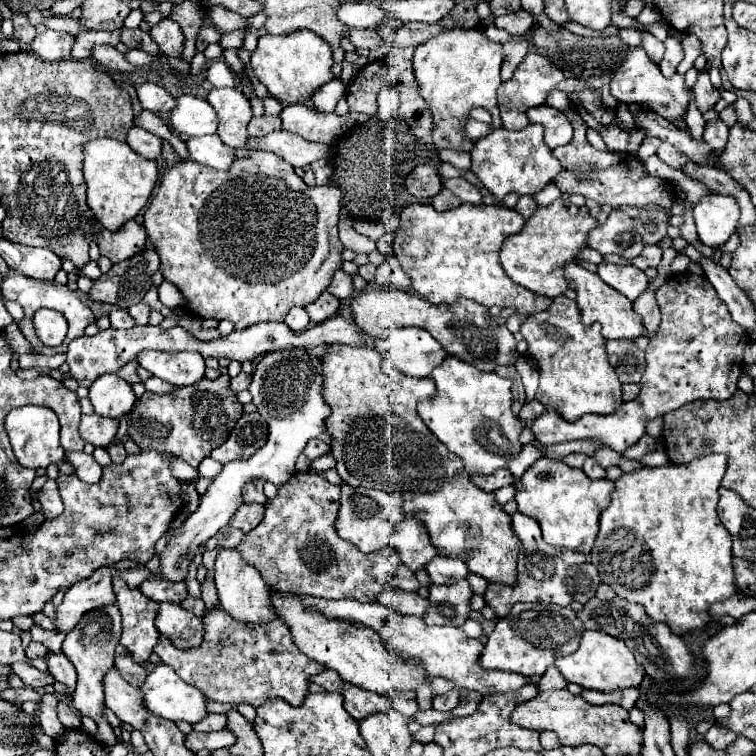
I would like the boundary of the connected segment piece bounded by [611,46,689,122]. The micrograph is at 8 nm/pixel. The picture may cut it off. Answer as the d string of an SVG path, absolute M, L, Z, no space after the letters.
M641 46L629 50L627 60L621 64L621 68L617 70L617 74L611 80L611 94L621 102L647 102L659 116L663 116L671 122L681 118L681 114L687 110L687 102L689 102L685 78L679 74L675 74L671 80L665 78L661 74L659 66L655 62L651 62L651 58L647 58L647 54Z

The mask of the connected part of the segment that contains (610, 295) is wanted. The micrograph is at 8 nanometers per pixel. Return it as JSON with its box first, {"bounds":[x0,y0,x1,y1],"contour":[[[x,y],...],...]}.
{"bounds":[563,262,645,340],"contour":[[[569,262],[567,266],[563,266],[565,270],[565,278],[575,282],[575,292],[577,292],[577,304],[581,310],[581,318],[585,326],[591,326],[593,322],[599,322],[603,326],[603,336],[607,340],[633,340],[643,336],[645,326],[639,318],[639,314],[635,314],[633,304],[619,294],[615,288],[607,286],[597,274],[581,268],[577,262]]]}

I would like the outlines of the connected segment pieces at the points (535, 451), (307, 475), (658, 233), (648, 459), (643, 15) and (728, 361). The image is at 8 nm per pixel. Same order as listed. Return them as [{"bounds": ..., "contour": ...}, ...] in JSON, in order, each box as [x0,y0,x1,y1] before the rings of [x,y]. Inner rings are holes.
[{"bounds":[509,444,545,480],"contour":[[[527,444],[527,446],[523,446],[523,450],[521,450],[519,456],[515,458],[515,462],[511,462],[509,470],[511,470],[511,474],[519,480],[519,478],[523,476],[523,472],[525,472],[535,460],[539,460],[539,458],[543,458],[543,456],[545,456],[545,454],[543,454],[541,448],[533,446],[533,444]]]},{"bounds":[237,472,419,602],"contour":[[[297,472],[293,474],[283,486],[279,486],[279,494],[273,500],[267,500],[265,504],[265,518],[257,528],[253,528],[241,544],[237,546],[237,552],[241,558],[257,568],[267,582],[271,590],[277,592],[293,592],[293,594],[311,594],[317,598],[327,600],[359,600],[359,602],[377,602],[377,596],[387,588],[399,588],[399,590],[419,590],[419,582],[403,562],[399,562],[399,556],[395,550],[385,548],[375,554],[363,554],[349,542],[341,540],[335,530],[335,518],[339,512],[339,490],[341,486],[329,484],[323,476],[317,472]]]},{"bounds":[547,90,675,244],"contour":[[[553,90],[549,96],[547,96],[547,106],[551,108],[557,108],[561,112],[565,112],[565,116],[569,118],[573,130],[575,130],[575,136],[569,144],[561,146],[561,148],[555,148],[553,150],[553,156],[561,162],[561,172],[557,174],[557,178],[553,178],[553,184],[563,192],[563,194],[581,194],[585,198],[591,198],[595,202],[599,202],[601,206],[611,206],[611,208],[617,208],[621,204],[631,204],[631,206],[637,206],[639,208],[639,218],[635,220],[635,228],[643,234],[643,242],[645,244],[659,244],[665,236],[667,236],[667,224],[669,224],[669,208],[673,206],[675,202],[675,188],[673,184],[669,184],[667,180],[659,178],[659,176],[653,176],[645,170],[643,162],[635,156],[635,154],[615,154],[615,152],[599,152],[595,150],[589,142],[587,142],[587,124],[583,122],[583,118],[579,116],[577,108],[573,106],[569,94],[561,92],[561,90]],[[645,204],[659,204],[663,206],[661,212],[645,212],[643,206]],[[647,222],[653,222],[655,224],[655,232],[647,232],[645,230],[645,224]]]},{"bounds":[641,450,667,466],"contour":[[[663,450],[651,452],[651,454],[643,456],[641,464],[643,464],[643,466],[661,466],[661,464],[667,464],[667,454],[665,454]]]},{"bounds":[636,7,663,25],"contour":[[[645,7],[636,18],[641,24],[649,25],[663,19],[660,10],[657,7]]]},{"bounds":[531,274,747,452],"contour":[[[673,274],[655,294],[663,320],[657,332],[649,336],[645,350],[647,368],[641,378],[639,396],[623,402],[613,414],[585,414],[577,422],[567,422],[557,410],[545,408],[545,412],[531,422],[531,430],[543,446],[597,438],[611,450],[623,452],[645,434],[645,424],[649,420],[693,400],[727,400],[735,394],[737,380],[743,372],[741,364],[747,332],[731,318],[727,304],[715,294],[711,282],[707,282],[703,274]]]}]

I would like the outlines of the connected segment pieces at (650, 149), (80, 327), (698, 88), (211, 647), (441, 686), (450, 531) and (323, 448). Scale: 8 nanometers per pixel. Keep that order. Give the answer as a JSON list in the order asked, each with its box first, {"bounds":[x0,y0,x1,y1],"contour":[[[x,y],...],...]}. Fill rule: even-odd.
[{"bounds":[639,138,659,160],"contour":[[[647,138],[643,144],[641,144],[641,148],[639,148],[639,158],[641,160],[645,160],[645,158],[649,158],[649,156],[653,156],[655,154],[655,150],[659,148],[659,140],[657,138]]]},{"bounds":[1,270,95,356],"contour":[[[11,270],[11,272],[9,272],[9,276],[7,276],[7,278],[3,278],[3,288],[1,288],[1,296],[3,296],[3,298],[5,298],[5,300],[15,300],[15,302],[19,302],[19,304],[21,304],[21,306],[23,306],[23,310],[25,310],[25,318],[23,318],[23,320],[21,320],[21,322],[17,322],[17,324],[19,324],[19,330],[21,330],[21,332],[23,332],[23,334],[25,334],[25,338],[27,338],[27,340],[29,340],[29,342],[31,342],[31,344],[33,344],[33,348],[35,348],[35,350],[37,350],[37,352],[39,352],[39,354],[45,354],[45,356],[53,356],[53,354],[59,354],[59,352],[65,352],[65,350],[67,350],[67,346],[63,346],[63,344],[69,344],[69,342],[71,342],[71,340],[75,340],[75,338],[79,338],[79,336],[83,336],[83,334],[85,334],[85,328],[87,328],[87,326],[89,326],[89,324],[93,324],[93,322],[95,322],[95,316],[93,316],[93,312],[91,312],[91,310],[89,310],[89,308],[87,308],[87,306],[85,306],[85,304],[83,304],[83,302],[81,302],[81,298],[79,298],[79,294],[77,294],[77,292],[73,292],[73,290],[69,290],[69,288],[67,288],[67,286],[61,286],[61,284],[55,284],[55,286],[51,286],[51,284],[47,284],[47,282],[35,282],[35,280],[33,280],[33,278],[23,278],[23,276],[21,276],[21,274],[17,274],[17,272],[13,272],[13,270]],[[39,308],[53,308],[53,310],[57,310],[57,312],[61,312],[61,314],[63,314],[63,316],[65,316],[65,318],[67,318],[67,322],[69,322],[69,332],[67,332],[67,336],[65,336],[65,342],[63,342],[63,344],[61,344],[61,346],[53,346],[53,348],[51,348],[51,346],[45,346],[45,344],[41,344],[41,340],[39,340],[39,336],[37,336],[37,332],[35,332],[35,326],[33,326],[33,314],[35,314],[35,312],[37,312],[37,310],[39,310]]]},{"bounds":[693,70,721,112],"contour":[[[703,70],[703,72],[699,72],[697,84],[695,84],[695,88],[693,88],[693,94],[695,94],[697,106],[699,106],[699,110],[701,110],[701,112],[703,112],[703,110],[713,108],[713,106],[715,106],[715,102],[721,98],[721,96],[719,96],[719,90],[711,84],[709,74],[707,74],[705,70]]]},{"bounds":[155,608,325,706],"contour":[[[213,608],[203,616],[203,624],[205,624],[205,636],[203,636],[203,644],[199,648],[193,650],[177,650],[169,638],[161,636],[159,644],[155,646],[155,652],[159,654],[159,658],[171,666],[185,682],[197,686],[201,692],[207,694],[207,698],[215,700],[215,702],[231,702],[231,704],[251,704],[251,706],[261,706],[265,700],[269,698],[283,698],[285,702],[289,702],[291,706],[301,706],[305,696],[309,694],[309,684],[311,684],[311,676],[323,672],[325,668],[321,664],[317,664],[315,660],[307,658],[291,640],[291,632],[289,628],[279,620],[273,618],[273,622],[269,624],[243,624],[235,618],[231,618],[225,610],[221,608]]]},{"bounds":[431,678,455,698],"contour":[[[433,678],[433,680],[431,680],[431,686],[433,686],[433,698],[435,698],[435,696],[439,696],[439,694],[443,694],[443,692],[453,690],[455,684],[445,678]]]},{"bounds":[323,344,519,584],"contour":[[[333,344],[329,346],[329,352],[327,356],[323,358],[323,372],[325,372],[325,380],[323,380],[323,398],[325,402],[331,406],[331,416],[327,418],[327,430],[331,432],[333,436],[333,444],[331,444],[331,452],[337,460],[337,472],[339,476],[343,478],[345,484],[349,486],[363,486],[363,488],[377,488],[377,490],[385,490],[385,492],[401,492],[403,496],[403,510],[405,514],[409,516],[415,516],[417,520],[421,520],[427,528],[427,534],[431,538],[431,544],[437,548],[437,552],[441,556],[449,556],[449,558],[461,558],[469,572],[473,574],[479,574],[483,576],[485,580],[489,582],[503,582],[503,584],[515,584],[515,566],[517,566],[517,554],[519,554],[519,538],[515,538],[515,534],[511,534],[511,516],[507,516],[501,508],[501,504],[495,500],[493,494],[485,492],[485,490],[479,490],[477,486],[471,484],[471,478],[469,474],[463,470],[463,462],[459,456],[451,454],[433,434],[431,430],[423,424],[423,420],[419,418],[415,406],[421,398],[433,398],[433,394],[437,394],[435,390],[435,382],[431,382],[431,378],[407,378],[405,374],[399,374],[399,372],[393,372],[393,374],[385,374],[383,368],[381,368],[381,354],[375,350],[375,348],[369,348],[369,346],[347,346],[347,344]]]},{"bounds":[303,438,329,460],"contour":[[[317,438],[309,440],[307,446],[305,446],[305,450],[303,450],[303,454],[305,454],[309,460],[315,460],[315,458],[327,454],[327,452],[329,452],[329,446],[327,446],[323,440],[317,440]]]}]

